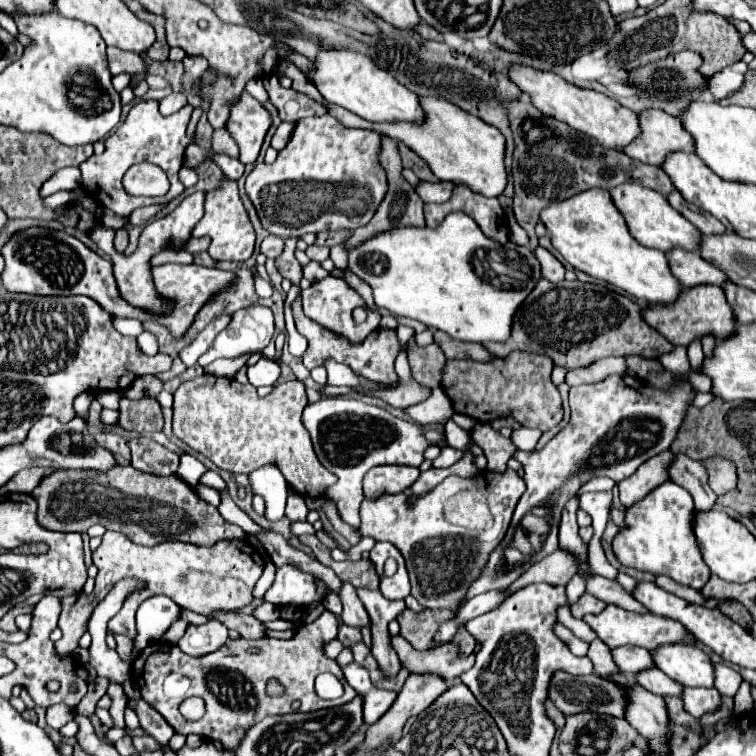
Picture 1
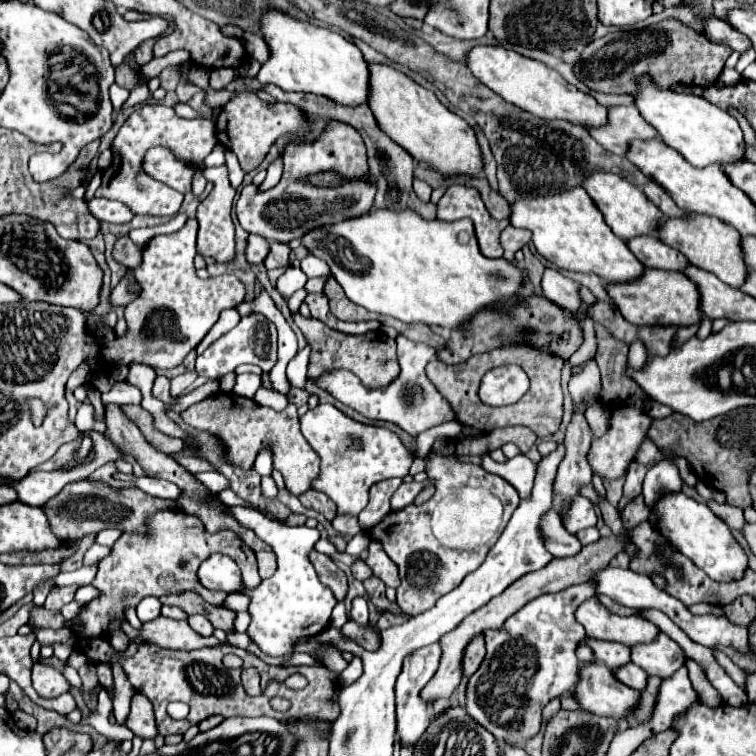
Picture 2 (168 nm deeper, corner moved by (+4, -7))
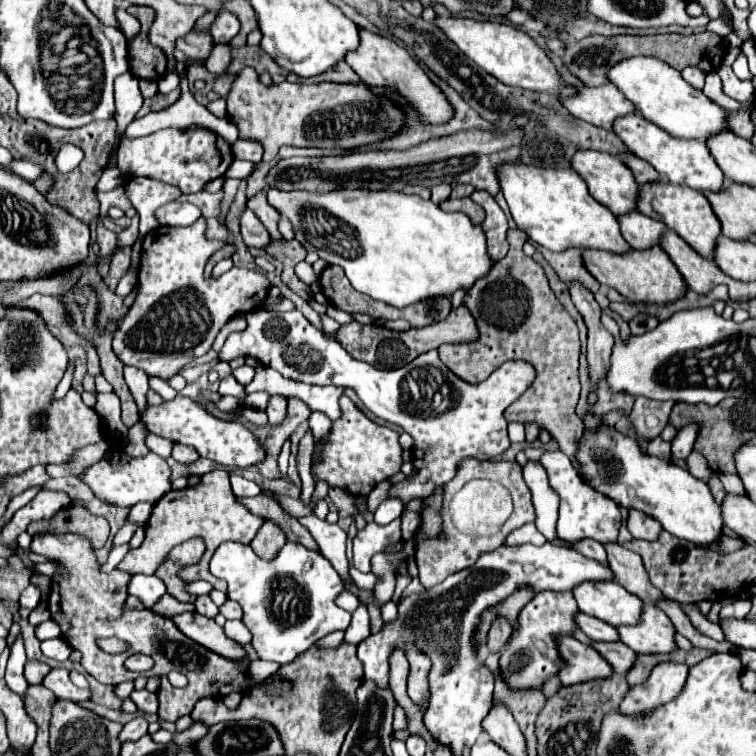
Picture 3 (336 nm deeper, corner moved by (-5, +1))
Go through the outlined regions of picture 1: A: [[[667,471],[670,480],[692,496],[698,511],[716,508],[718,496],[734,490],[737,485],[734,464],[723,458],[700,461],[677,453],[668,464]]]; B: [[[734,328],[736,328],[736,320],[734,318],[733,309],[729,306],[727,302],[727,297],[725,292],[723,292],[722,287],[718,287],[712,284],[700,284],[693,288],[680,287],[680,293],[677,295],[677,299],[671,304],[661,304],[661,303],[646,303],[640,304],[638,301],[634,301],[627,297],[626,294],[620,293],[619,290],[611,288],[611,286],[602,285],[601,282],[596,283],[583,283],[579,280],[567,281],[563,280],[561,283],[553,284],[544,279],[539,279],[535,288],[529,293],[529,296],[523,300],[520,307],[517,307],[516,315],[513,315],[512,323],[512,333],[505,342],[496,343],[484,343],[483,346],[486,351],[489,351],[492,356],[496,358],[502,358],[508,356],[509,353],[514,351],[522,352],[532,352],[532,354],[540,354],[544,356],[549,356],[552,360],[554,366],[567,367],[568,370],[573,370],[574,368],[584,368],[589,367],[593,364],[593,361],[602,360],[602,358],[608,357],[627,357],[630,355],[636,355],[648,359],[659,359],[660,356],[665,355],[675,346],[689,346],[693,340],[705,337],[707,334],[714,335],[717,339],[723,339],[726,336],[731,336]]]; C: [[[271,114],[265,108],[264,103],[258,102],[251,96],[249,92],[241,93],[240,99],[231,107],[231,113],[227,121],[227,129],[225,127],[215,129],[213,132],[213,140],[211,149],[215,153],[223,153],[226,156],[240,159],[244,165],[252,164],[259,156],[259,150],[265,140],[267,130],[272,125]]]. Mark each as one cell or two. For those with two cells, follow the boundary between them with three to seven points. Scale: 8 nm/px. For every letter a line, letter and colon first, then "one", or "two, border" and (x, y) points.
A: two, border (704, 461), (708, 485), (718, 495)
B: two, border (644, 304), (643, 318), (674, 346)
C: two, border (227, 129), (238, 148), (238, 157)

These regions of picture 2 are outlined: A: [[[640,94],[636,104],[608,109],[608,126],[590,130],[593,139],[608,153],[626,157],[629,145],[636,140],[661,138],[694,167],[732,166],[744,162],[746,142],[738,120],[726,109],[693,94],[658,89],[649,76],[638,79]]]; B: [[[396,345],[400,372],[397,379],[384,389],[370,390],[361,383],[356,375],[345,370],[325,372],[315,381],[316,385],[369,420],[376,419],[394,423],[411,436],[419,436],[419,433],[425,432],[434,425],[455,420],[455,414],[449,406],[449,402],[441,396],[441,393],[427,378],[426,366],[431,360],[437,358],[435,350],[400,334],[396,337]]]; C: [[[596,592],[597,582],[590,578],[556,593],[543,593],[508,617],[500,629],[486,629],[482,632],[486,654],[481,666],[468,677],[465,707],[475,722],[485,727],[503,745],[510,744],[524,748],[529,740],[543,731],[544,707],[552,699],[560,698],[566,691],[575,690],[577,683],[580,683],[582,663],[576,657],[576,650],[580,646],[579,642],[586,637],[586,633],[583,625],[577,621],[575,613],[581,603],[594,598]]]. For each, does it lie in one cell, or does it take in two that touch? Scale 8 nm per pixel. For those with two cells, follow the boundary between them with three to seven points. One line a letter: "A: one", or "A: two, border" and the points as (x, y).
A: two, border (635, 104), (640, 114), (657, 131), (660, 137)
B: one
C: one

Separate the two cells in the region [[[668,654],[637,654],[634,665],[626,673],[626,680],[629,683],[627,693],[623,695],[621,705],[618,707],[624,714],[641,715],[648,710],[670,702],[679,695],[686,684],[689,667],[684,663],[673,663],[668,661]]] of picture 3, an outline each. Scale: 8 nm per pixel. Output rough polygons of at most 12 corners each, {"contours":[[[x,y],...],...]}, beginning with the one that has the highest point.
{"contours":[[[637,654],[626,673],[629,686],[642,683],[668,654]],[[655,664],[627,688],[618,709],[641,715],[682,691],[689,667]]]}

